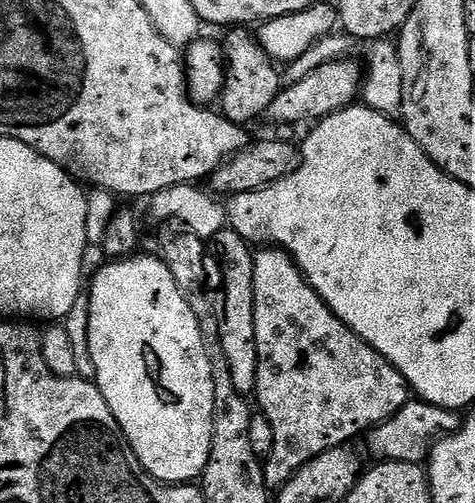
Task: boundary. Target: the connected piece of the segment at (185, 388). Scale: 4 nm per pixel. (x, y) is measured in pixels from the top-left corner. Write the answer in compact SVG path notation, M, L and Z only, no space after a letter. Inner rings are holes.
M141 255L105 262L93 281L88 281L87 342L95 366L95 383L107 398L107 406L111 406L111 414L115 414L115 422L119 422L137 461L162 484L191 484L200 481L211 454L215 406L211 362L207 362L207 350L203 350L199 322L191 314L187 298L175 286L164 259Z

